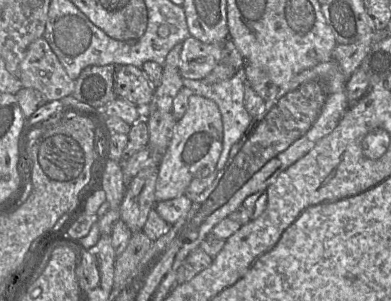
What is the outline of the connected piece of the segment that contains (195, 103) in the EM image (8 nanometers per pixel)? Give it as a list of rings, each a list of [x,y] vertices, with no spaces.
[[[193,94],[188,109],[178,120],[172,140],[159,165],[156,202],[184,195],[196,176],[206,176],[215,168],[223,149],[223,123],[218,105],[211,99]]]

